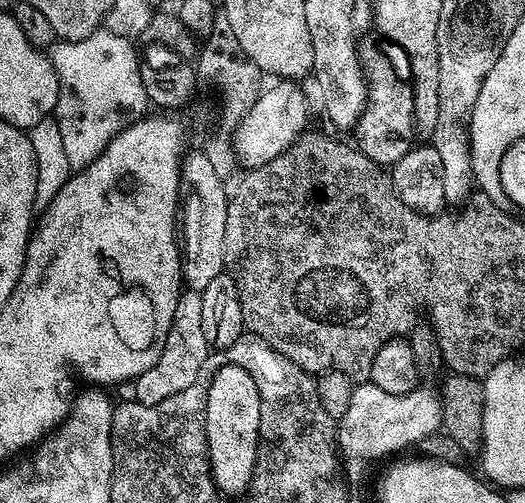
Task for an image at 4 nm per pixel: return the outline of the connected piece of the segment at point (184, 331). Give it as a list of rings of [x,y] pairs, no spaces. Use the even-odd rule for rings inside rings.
[[[183,291],[176,302],[176,314],[172,318],[172,326],[168,330],[168,338],[164,342],[164,350],[156,362],[138,379],[133,381],[134,400],[144,406],[156,406],[156,402],[164,402],[164,398],[172,398],[172,394],[180,394],[180,390],[188,390],[197,382],[200,366],[203,365],[207,353],[211,351],[204,338],[204,302],[201,292]]]

